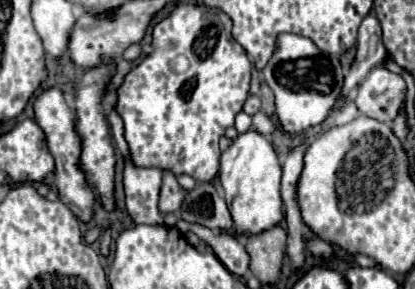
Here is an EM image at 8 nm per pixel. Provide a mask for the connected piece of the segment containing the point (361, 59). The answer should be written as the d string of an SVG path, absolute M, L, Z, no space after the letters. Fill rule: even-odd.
M367 16L359 26L357 36L357 54L345 76L341 98L349 98L351 92L359 86L359 82L369 74L371 68L381 64L387 58L387 50L381 40L381 26L375 16Z

